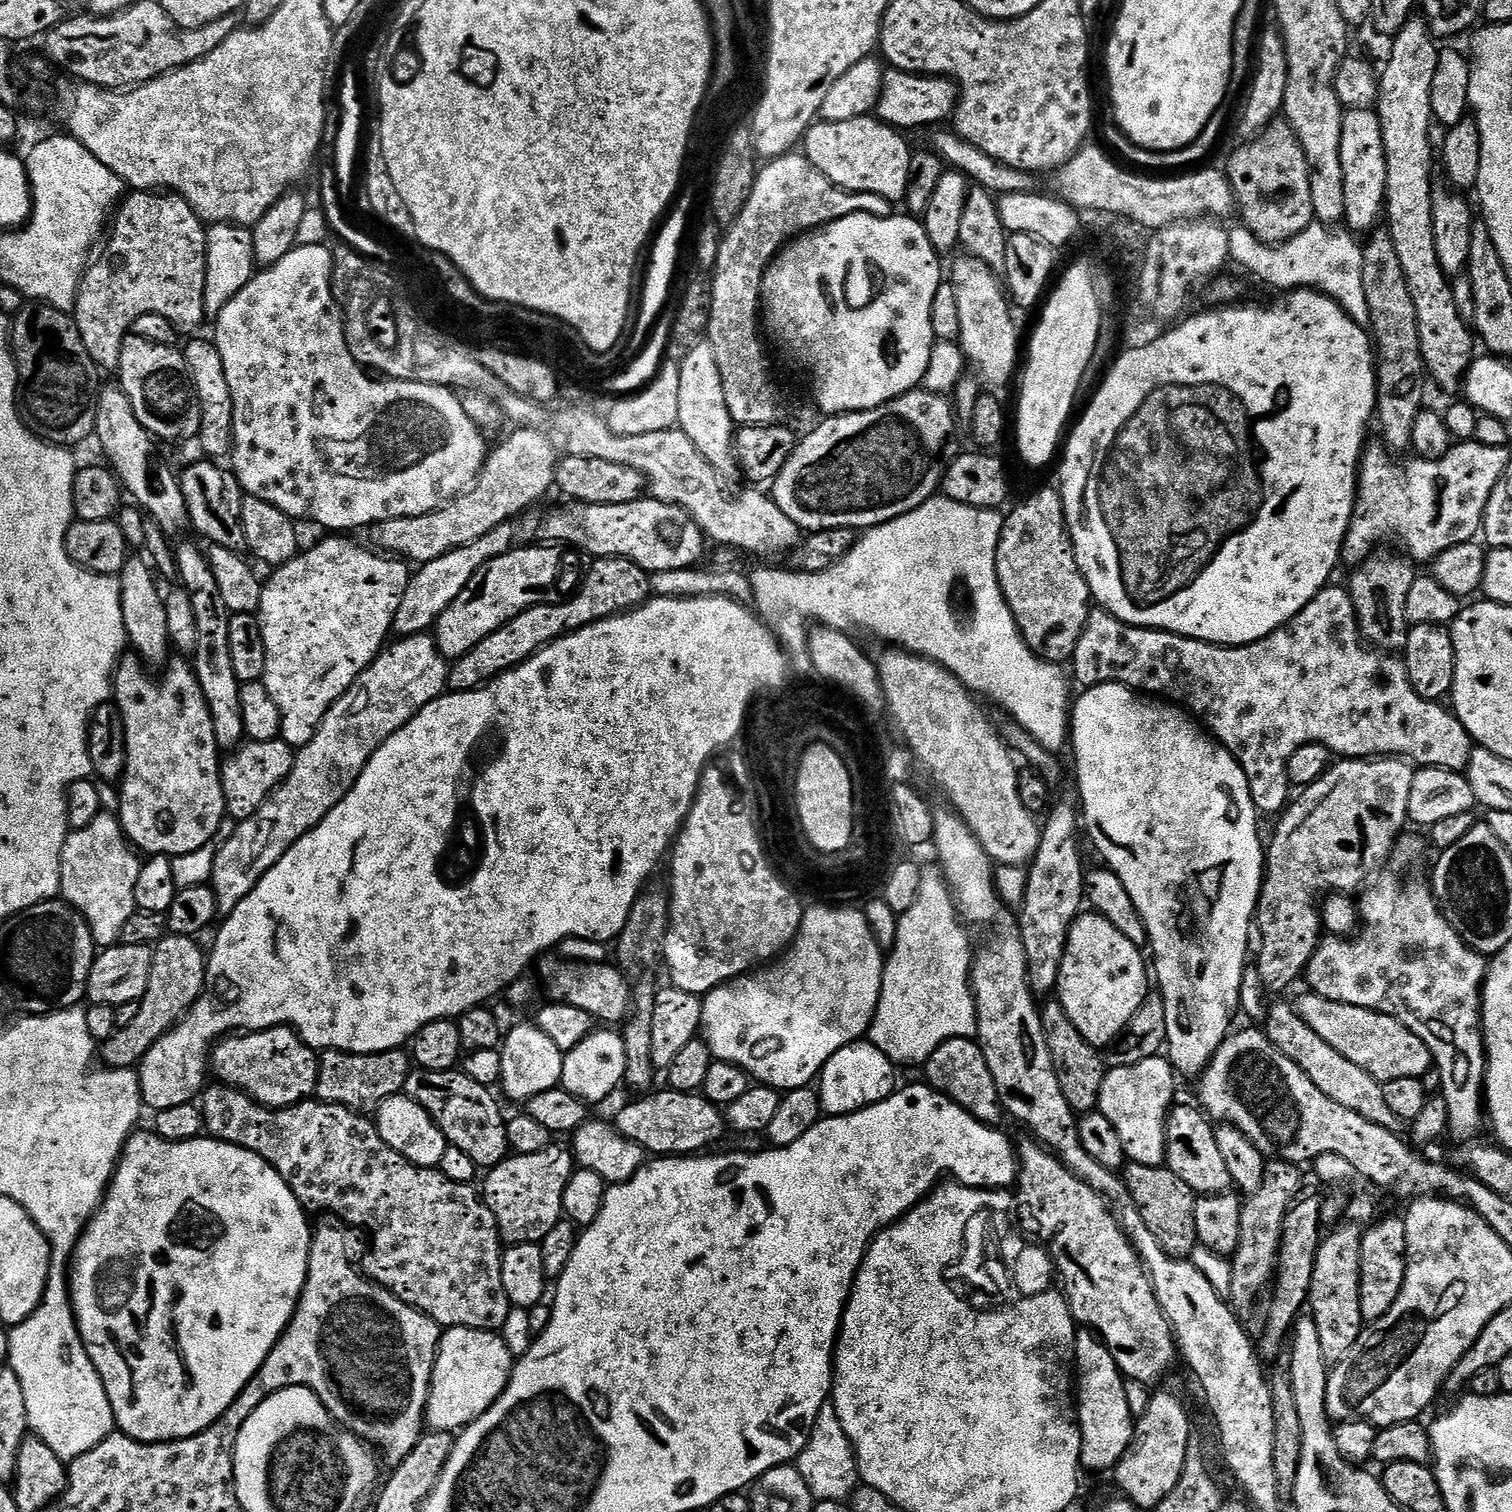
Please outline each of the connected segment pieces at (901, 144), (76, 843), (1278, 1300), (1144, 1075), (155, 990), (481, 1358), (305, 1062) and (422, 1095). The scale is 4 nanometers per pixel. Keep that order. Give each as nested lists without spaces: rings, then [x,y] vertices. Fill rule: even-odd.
[[[872,114],[850,118],[846,122],[816,122],[804,135],[802,152],[818,171],[826,174],[826,178],[830,178],[832,184],[837,184],[847,192],[865,192],[881,201],[896,200],[896,202],[900,202],[903,201],[908,189],[910,166],[914,155],[913,149],[908,149],[907,142],[900,136],[903,135],[897,129],[891,128]]]
[[[108,810],[101,811],[90,826],[68,833],[60,859],[60,896],[84,915],[92,938],[101,949],[121,943],[126,922],[137,915],[134,886],[138,886],[141,863],[141,857],[126,839],[119,819],[113,813],[111,816]]]
[[[1308,1196],[1305,1200],[1297,1199],[1286,1214],[1282,1226],[1280,1253],[1276,1259],[1274,1287],[1270,1292],[1272,1301],[1268,1304],[1268,1321],[1264,1324],[1264,1337],[1258,1340],[1258,1352],[1265,1361],[1275,1361],[1276,1355],[1285,1347],[1296,1317],[1301,1315],[1302,1309],[1307,1305],[1310,1282],[1314,1278],[1314,1258],[1318,1254],[1318,1246],[1322,1239],[1320,1224],[1322,1225],[1321,1197]]]
[[[1167,1055],[1134,1062],[1134,1066],[1108,1068],[1104,1074],[1098,1111],[1118,1130],[1125,1157],[1133,1164],[1161,1166],[1165,1163],[1168,1113],[1174,1107],[1178,1073]]]
[[[168,934],[155,945],[150,982],[148,987],[143,989],[144,1000],[142,999],[140,1004],[138,1018],[134,1018],[134,1022],[117,1027],[116,1031],[103,1041],[98,1056],[101,1061],[105,1060],[105,1065],[111,1068],[132,1068],[139,1065],[150,1046],[154,1046],[154,1042],[158,1042],[188,1015],[189,1008],[204,990],[206,952],[196,943],[191,936]]]
[[[450,1328],[441,1335],[440,1351],[432,1371],[432,1389],[428,1395],[426,1424],[437,1432],[455,1433],[477,1420],[504,1393],[512,1376],[514,1358],[506,1346],[503,1335],[483,1332],[480,1328]]]
[[[281,1026],[221,1039],[211,1049],[210,1068],[213,1073],[216,1071],[215,1079],[219,1083],[239,1090],[257,1105],[265,1104],[268,1110],[288,1110],[315,1093],[320,1061],[317,1049],[310,1047],[299,1031]]]
[[[413,1070],[408,1073],[404,1092],[411,1100],[417,1100],[431,1114],[432,1121],[440,1127],[449,1145],[475,1162],[477,1169],[491,1170],[508,1159],[508,1120],[496,1101],[491,1087],[474,1082],[462,1070],[426,1072]]]

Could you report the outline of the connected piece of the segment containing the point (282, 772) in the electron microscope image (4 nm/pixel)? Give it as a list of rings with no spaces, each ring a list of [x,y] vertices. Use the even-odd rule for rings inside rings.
[[[283,738],[270,742],[257,740],[245,743],[235,749],[232,756],[223,761],[220,766],[220,781],[224,791],[224,807],[233,821],[247,820],[292,773],[296,761],[296,752]]]

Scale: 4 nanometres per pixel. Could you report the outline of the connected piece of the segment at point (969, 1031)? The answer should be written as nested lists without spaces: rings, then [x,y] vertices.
[[[925,871],[910,910],[899,913],[896,940],[884,966],[876,1017],[866,1036],[896,1066],[923,1065],[950,1038],[973,1039],[978,1030],[970,983],[968,936],[941,873]]]

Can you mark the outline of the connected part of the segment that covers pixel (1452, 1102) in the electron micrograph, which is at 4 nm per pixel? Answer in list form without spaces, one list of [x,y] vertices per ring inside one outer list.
[[[1388,872],[1385,876],[1377,875],[1372,883],[1367,885],[1366,890],[1361,891],[1358,896],[1358,931],[1351,937],[1341,938],[1329,935],[1327,938],[1321,939],[1320,945],[1314,950],[1314,954],[1310,958],[1306,969],[1307,987],[1311,991],[1317,992],[1322,998],[1326,998],[1330,1002],[1342,1002],[1350,1006],[1358,1006],[1366,1010],[1374,1010],[1386,1014],[1390,1018],[1394,1018],[1398,1022],[1402,1022],[1402,1026],[1406,1026],[1406,1030],[1410,1030],[1414,1034],[1418,1034],[1418,1038],[1422,1038],[1422,1042],[1426,1042],[1426,1046],[1432,1055],[1432,1063],[1434,1069],[1441,1074],[1441,1090],[1439,1095],[1446,1098],[1446,1110],[1448,1111],[1448,1132],[1456,1135],[1455,1138],[1460,1142],[1475,1141],[1480,1135],[1480,1127],[1486,1124],[1486,1105],[1484,1102],[1484,1073],[1488,1070],[1488,1057],[1484,1054],[1484,1027],[1480,1025],[1480,998],[1484,991],[1484,976],[1488,972],[1489,961],[1481,956],[1470,946],[1466,946],[1466,942],[1462,942],[1459,931],[1454,926],[1450,926],[1450,922],[1446,922],[1446,918],[1440,913],[1440,907],[1436,904],[1436,897],[1432,895],[1432,890],[1427,879],[1424,880],[1408,880],[1403,884],[1394,873]]]

